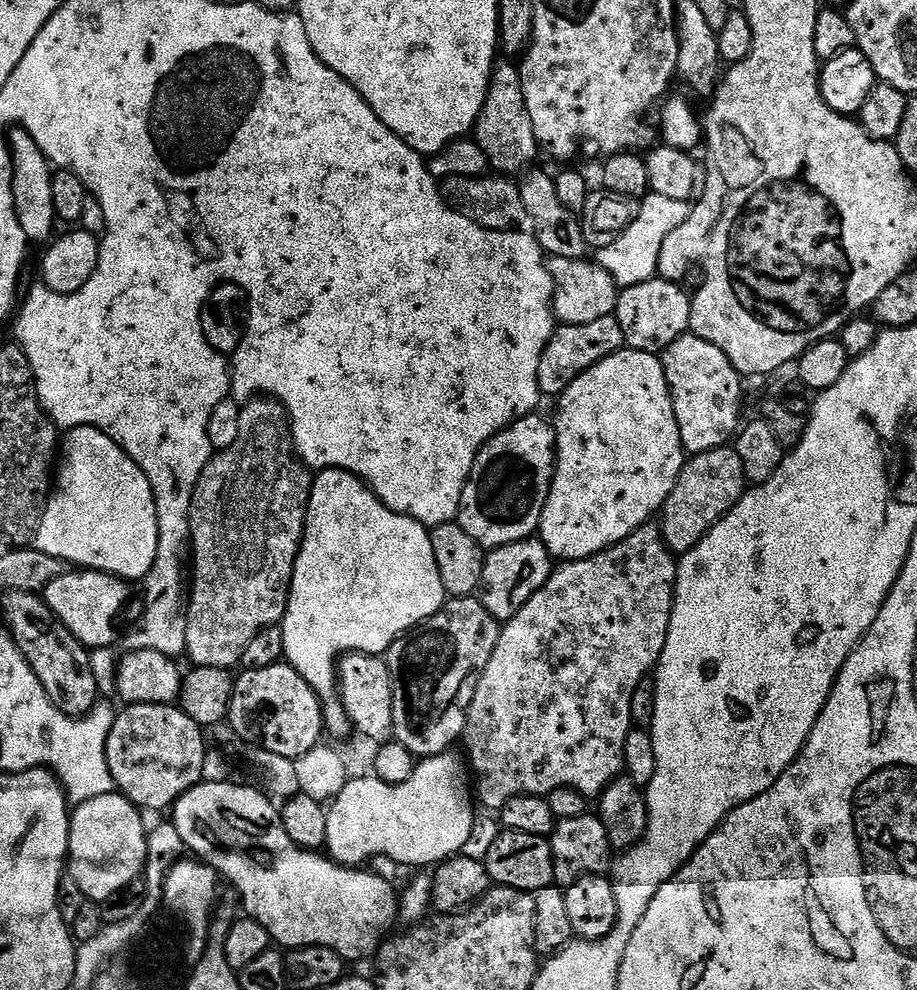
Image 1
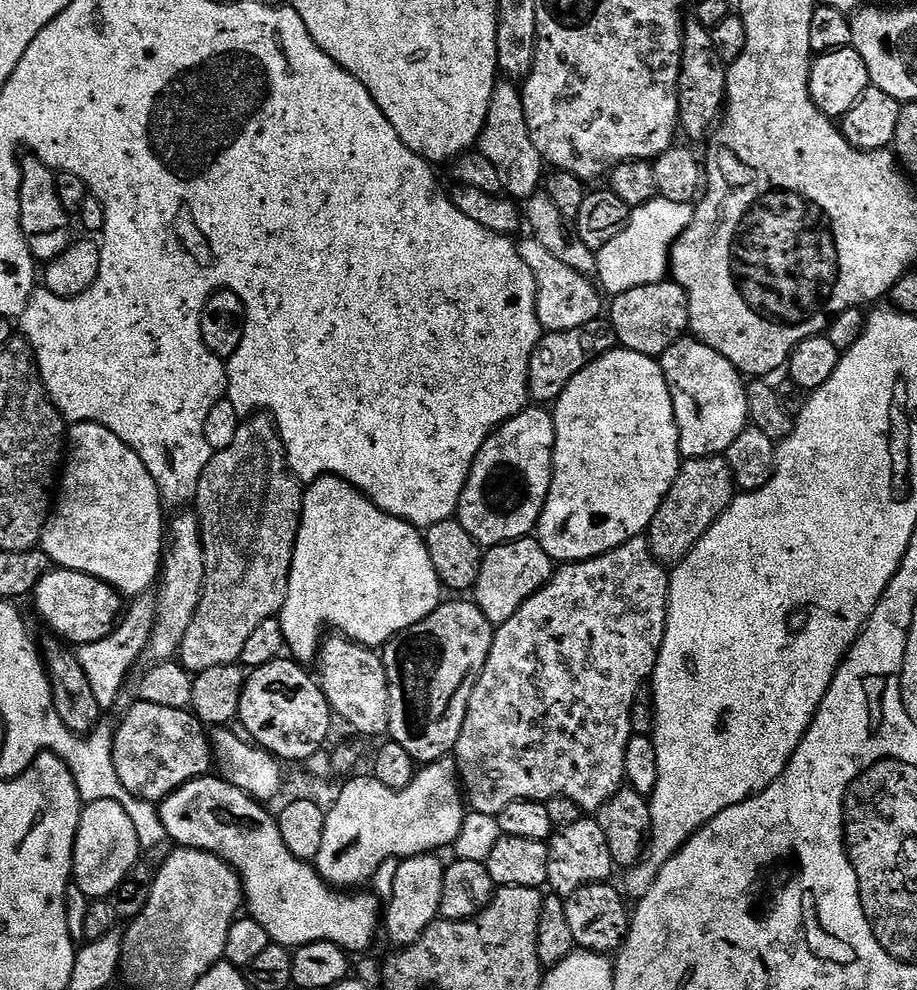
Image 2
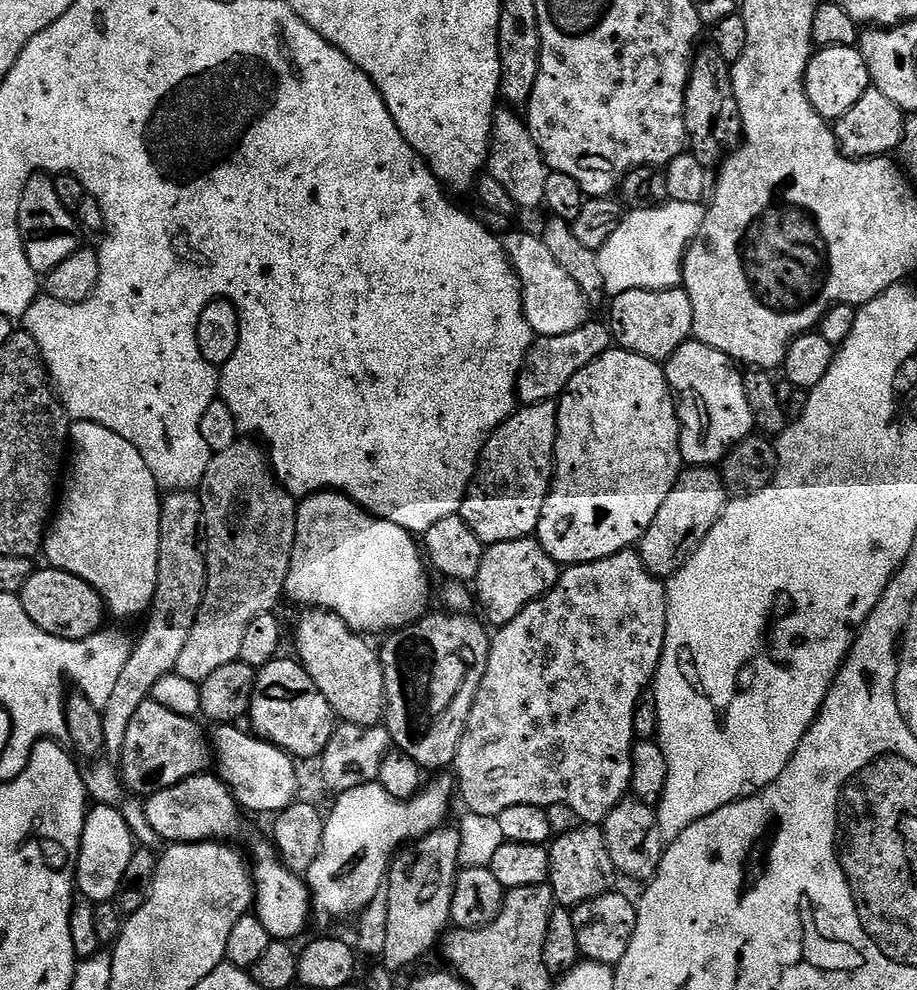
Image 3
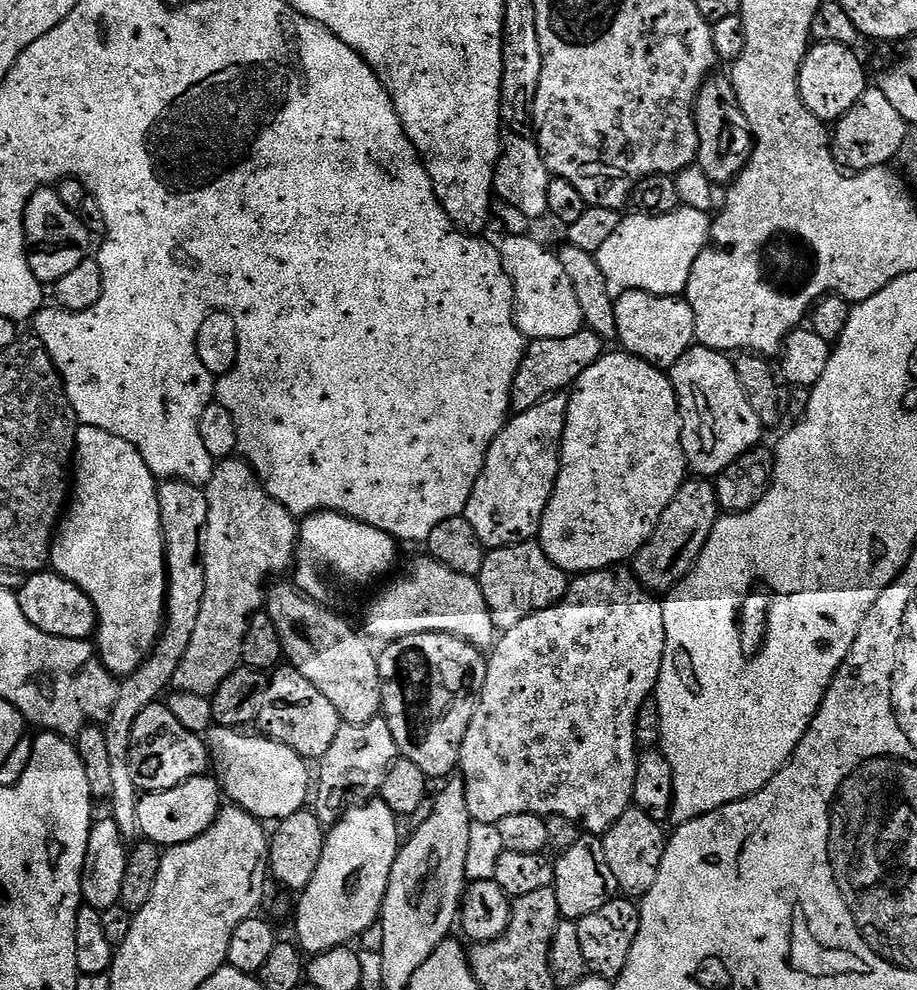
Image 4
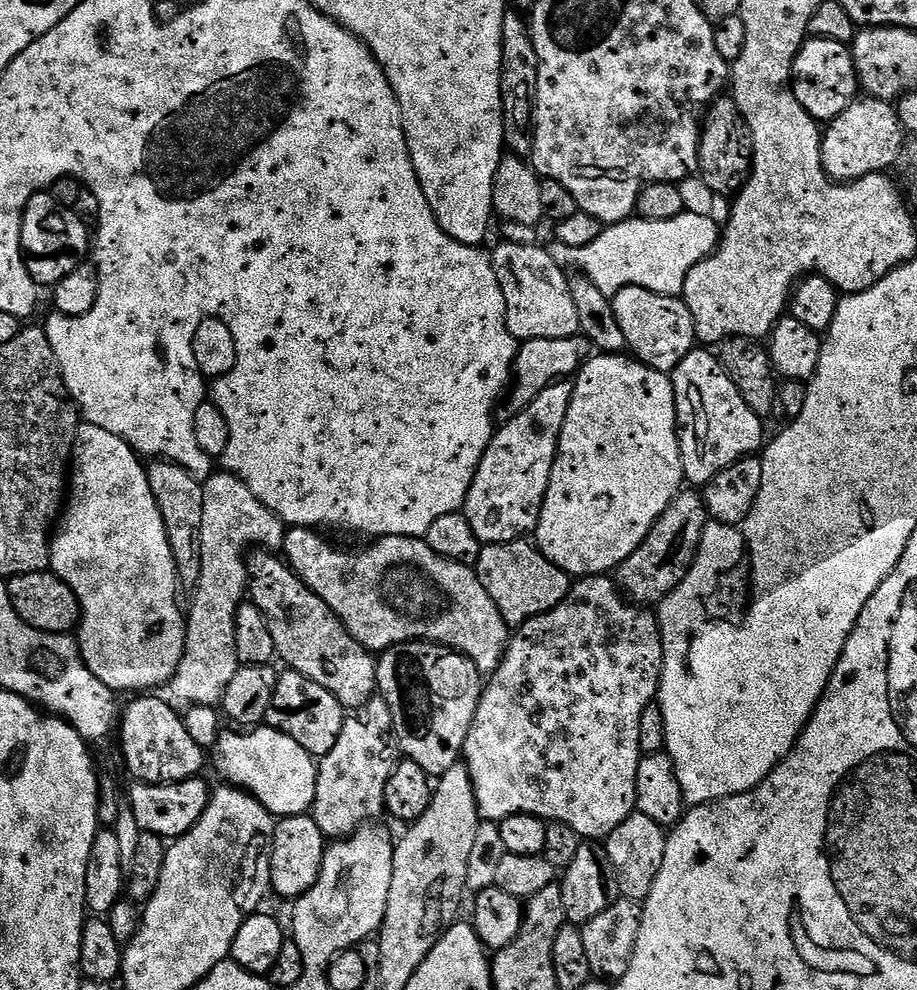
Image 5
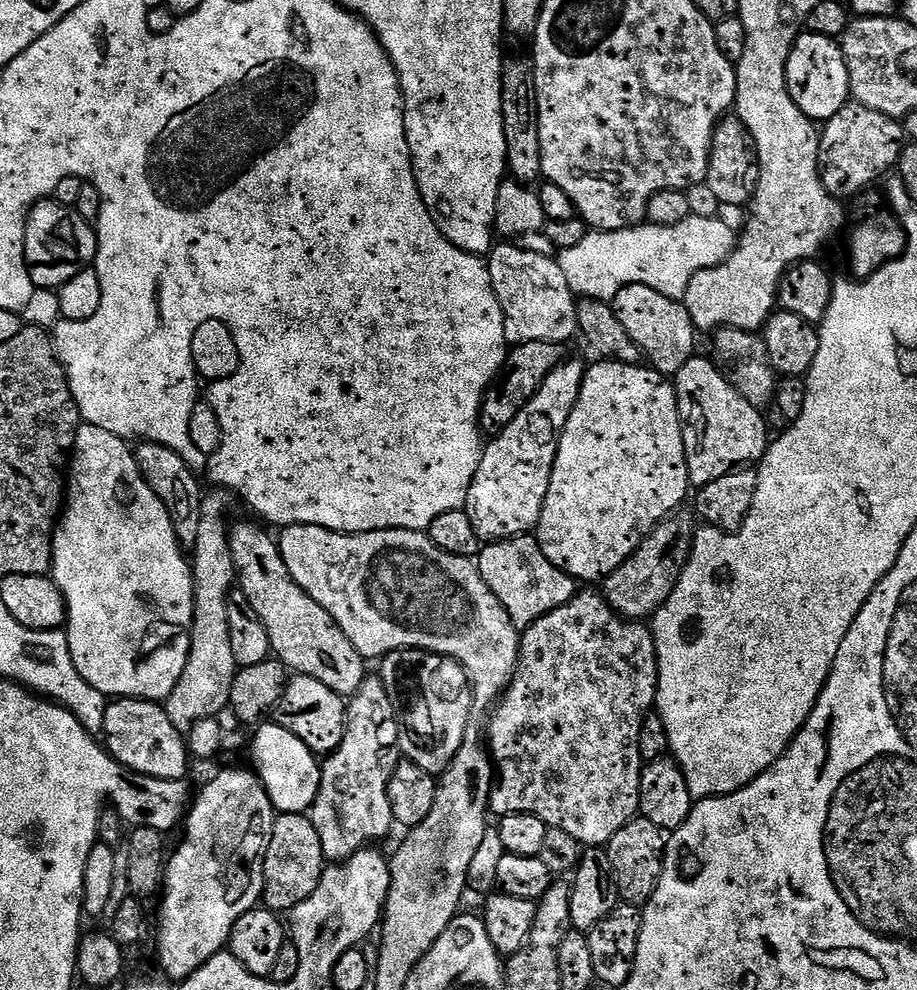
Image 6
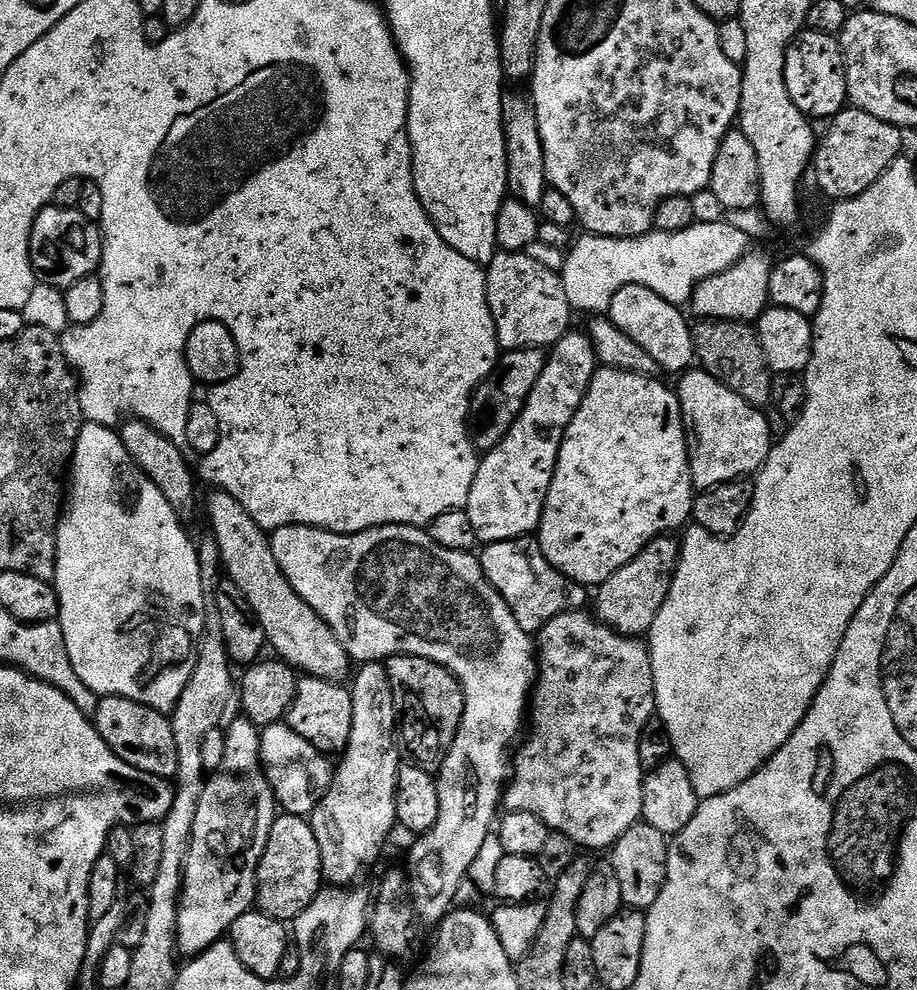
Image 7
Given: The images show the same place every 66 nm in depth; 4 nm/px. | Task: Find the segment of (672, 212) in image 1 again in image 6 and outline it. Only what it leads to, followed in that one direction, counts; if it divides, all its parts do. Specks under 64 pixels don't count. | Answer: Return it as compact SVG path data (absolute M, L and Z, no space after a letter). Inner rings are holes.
M693 215L686 218L686 222L678 222L678 226L654 226L645 222L617 232L592 230L582 238L582 242L578 242L578 246L559 249L558 259L562 274L566 274L566 282L577 297L611 302L620 288L641 284L658 290L658 294L666 294L666 298L683 301L686 286L690 286L690 278L694 278L694 274L703 268L721 264L736 249L737 239L737 233L728 229L724 218L698 218Z

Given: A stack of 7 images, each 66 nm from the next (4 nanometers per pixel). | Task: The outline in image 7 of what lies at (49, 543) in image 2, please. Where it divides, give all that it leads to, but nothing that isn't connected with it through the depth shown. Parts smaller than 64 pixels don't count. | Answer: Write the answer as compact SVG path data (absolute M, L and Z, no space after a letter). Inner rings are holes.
M85 423L72 455L70 491L56 526L54 587L60 599L58 623L62 638L66 638L70 666L97 696L130 698L165 714L175 710L178 698L182 698L206 631L200 554L184 528L170 502L162 498L162 490L130 458L119 431Z

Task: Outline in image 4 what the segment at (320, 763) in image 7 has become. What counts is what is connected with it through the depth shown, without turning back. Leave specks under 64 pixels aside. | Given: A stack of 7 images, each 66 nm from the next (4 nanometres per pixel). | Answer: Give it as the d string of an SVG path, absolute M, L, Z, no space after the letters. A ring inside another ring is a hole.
M216 724L204 736L212 772L215 772L223 792L231 799L229 801L262 822L279 822L301 811L308 796L307 761L284 743L262 734L246 735L237 729Z

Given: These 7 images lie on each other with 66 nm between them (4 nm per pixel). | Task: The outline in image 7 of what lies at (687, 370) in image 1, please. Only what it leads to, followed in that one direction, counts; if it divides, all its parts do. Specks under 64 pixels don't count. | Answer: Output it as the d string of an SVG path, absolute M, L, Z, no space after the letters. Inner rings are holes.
M689 370L679 377L680 409L684 415L684 432L688 436L688 461L692 475L693 489L703 490L725 484L731 480L743 480L760 471L766 458L772 453L774 435L768 425L765 413L758 408L751 408L745 400L738 398L718 378L703 370Z

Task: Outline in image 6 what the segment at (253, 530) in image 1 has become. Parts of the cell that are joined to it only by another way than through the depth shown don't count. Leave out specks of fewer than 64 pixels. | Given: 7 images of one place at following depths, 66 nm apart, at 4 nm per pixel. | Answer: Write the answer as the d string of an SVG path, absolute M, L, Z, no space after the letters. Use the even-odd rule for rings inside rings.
M212 490L209 491L204 497L202 502L202 522L198 526L198 542L194 549L194 555L191 557L190 563L192 565L192 581L196 589L194 590L194 618L192 619L192 641L190 642L190 658L186 662L186 670L182 670L182 678L178 678L178 686L174 686L174 690L169 694L167 700L163 701L166 714L170 718L170 722L174 722L174 726L181 730L191 730L195 724L202 722L203 720L211 720L219 717L220 711L227 709L230 705L230 690L232 689L232 683L237 674L236 663L234 662L234 650L230 647L230 621L226 619L226 606L228 605L228 593L233 591L234 585L237 583L236 567L234 566L234 558L230 554L230 546L228 545L228 533L230 531L230 520L227 520L228 516L228 499L230 499L229 493L224 490Z

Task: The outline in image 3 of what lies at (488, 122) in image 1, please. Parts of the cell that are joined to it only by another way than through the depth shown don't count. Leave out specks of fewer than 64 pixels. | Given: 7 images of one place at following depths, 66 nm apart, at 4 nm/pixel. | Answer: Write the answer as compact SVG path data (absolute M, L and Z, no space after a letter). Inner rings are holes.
M500 110L492 120L492 147L488 153L487 171L498 180L500 186L510 194L517 209L540 208L546 194L546 178L549 167L545 164L527 123L515 116L515 111Z

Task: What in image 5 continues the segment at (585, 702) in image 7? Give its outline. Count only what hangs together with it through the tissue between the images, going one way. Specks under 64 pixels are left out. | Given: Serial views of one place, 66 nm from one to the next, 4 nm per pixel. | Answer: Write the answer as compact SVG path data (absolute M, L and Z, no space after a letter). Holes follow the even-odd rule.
M608 574L577 579L568 596L561 604L554 606L554 610L530 618L515 629L499 666L483 685L478 710L470 726L470 734L466 734L462 753L462 763L472 779L481 821L499 822L514 814L530 814L545 822L570 826L570 830L588 842L603 841L611 832L618 830L618 826L622 826L622 822L626 822L626 818L636 811L636 779L642 755L638 742L638 722L642 722L642 710L646 710L646 706L657 699L663 665L664 647L657 613L633 604L625 597L619 583Z

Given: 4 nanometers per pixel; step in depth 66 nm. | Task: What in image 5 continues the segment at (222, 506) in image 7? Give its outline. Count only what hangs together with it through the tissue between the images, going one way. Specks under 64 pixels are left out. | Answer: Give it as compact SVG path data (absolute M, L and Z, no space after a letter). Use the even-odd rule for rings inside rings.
M256 550L247 557L247 562L250 600L258 606L258 610L262 610L266 618L266 626L270 626L277 657L281 661L284 659L288 663L285 665L291 671L310 678L310 682L318 682L318 686L326 686L326 690L330 690L330 694L338 698L338 702L345 710L355 710L370 702L370 698L378 692L377 657L349 634L344 623L334 614L334 610L330 610L330 606L326 606L326 602L322 602L318 594L310 591L279 555L268 550Z

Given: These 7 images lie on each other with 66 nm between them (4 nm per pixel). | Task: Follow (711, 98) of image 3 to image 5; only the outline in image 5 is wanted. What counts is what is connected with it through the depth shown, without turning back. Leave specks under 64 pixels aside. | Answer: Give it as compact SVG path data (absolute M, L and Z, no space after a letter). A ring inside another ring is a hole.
M731 95L717 96L702 117L698 174L720 198L735 197L744 189L752 174L752 131L748 129L746 118Z

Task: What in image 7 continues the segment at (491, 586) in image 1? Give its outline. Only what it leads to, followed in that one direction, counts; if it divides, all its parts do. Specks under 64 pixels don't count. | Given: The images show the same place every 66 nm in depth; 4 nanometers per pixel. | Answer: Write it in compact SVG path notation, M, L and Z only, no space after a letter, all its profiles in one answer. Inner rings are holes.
M519 536L517 540L485 544L482 551L484 553L479 553L478 559L490 586L498 590L510 614L514 614L514 619L518 621L518 626L529 634L538 634L546 622L558 618L558 614L581 611L587 600L589 603L589 589L550 566L546 554L542 554L539 539Z

